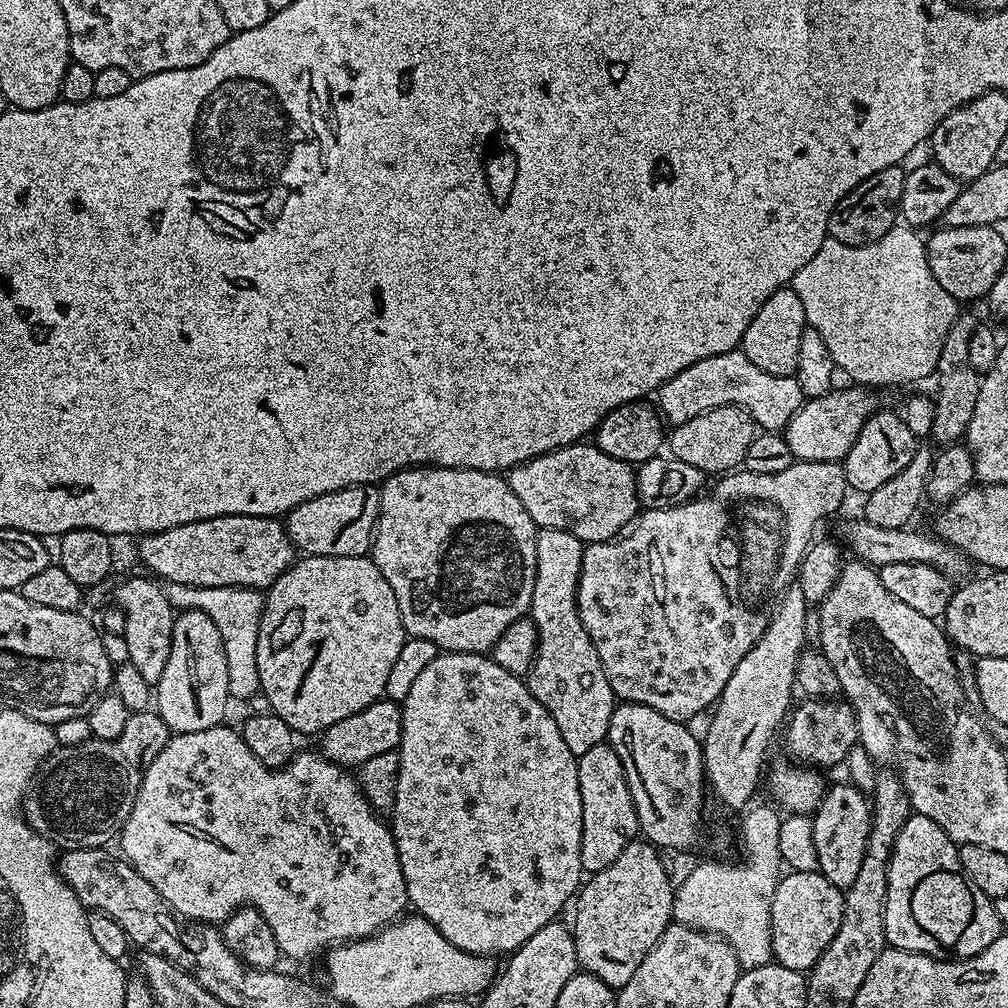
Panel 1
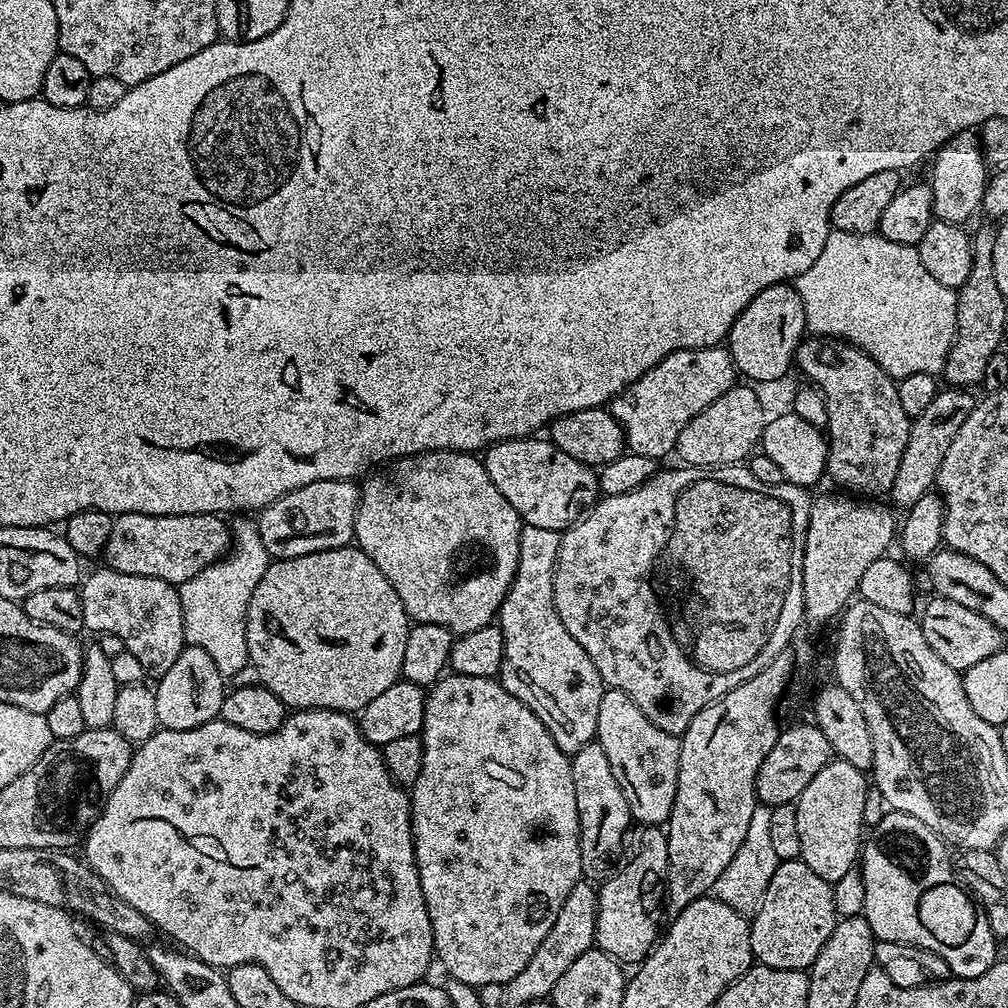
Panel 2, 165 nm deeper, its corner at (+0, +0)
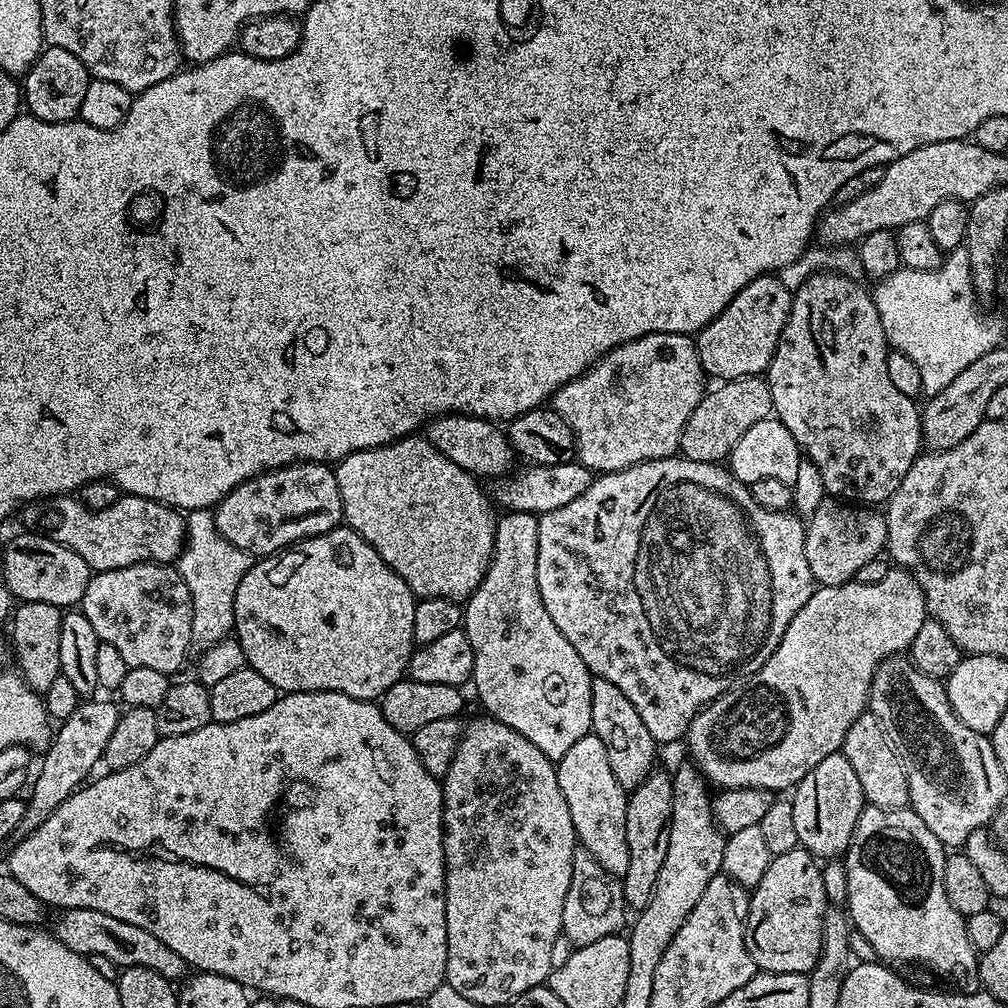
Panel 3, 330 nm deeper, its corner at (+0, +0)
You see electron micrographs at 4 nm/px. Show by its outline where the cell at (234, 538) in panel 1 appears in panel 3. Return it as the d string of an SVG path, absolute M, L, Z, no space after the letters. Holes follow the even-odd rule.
M72 494L45 496L19 509L18 517L32 534L43 534L74 550L93 573L135 564L172 564L185 545L185 517L156 500L121 494L118 502L95 512Z

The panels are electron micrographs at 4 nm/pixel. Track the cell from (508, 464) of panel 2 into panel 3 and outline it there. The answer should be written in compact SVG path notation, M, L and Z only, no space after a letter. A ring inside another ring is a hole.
M450 412L447 416L438 416L428 421L426 438L450 462L462 466L462 470L477 477L492 476L498 478L513 471L514 453L508 441L508 433L499 423L483 420L480 416L464 416L460 412Z

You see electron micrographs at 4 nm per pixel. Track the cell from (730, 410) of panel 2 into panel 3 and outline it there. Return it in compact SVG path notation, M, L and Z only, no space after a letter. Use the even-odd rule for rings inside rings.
M763 375L743 376L741 380L725 380L716 387L720 388L714 389L713 392L712 389L705 391L698 406L694 406L694 414L690 414L690 418L682 430L679 455L683 456L685 460L706 462L707 464L723 461L731 456L732 448L738 442L738 438L742 438L742 434L746 434L746 430L750 430L750 426L754 426L754 422L762 422L773 415L770 386Z

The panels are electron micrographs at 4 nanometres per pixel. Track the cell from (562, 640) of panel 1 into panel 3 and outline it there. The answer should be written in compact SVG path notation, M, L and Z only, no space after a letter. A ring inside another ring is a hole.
M505 511L496 521L496 533L494 534L494 550L492 551L492 561L474 594L468 597L462 608L462 627L466 638L470 638L470 646L474 650L474 670L472 671L471 687L476 687L476 696L480 699L480 704L485 708L487 715L491 719L502 722L510 726L510 730L518 730L522 738L534 742L542 754L546 754L553 762L560 760L578 738L589 735L592 732L592 711L590 710L590 694L592 693L592 681L594 679L588 671L586 662L578 658L578 650L562 638L562 630L554 626L554 621L550 618L550 613L546 606L542 606L542 594L538 594L538 516L535 512L510 512Z

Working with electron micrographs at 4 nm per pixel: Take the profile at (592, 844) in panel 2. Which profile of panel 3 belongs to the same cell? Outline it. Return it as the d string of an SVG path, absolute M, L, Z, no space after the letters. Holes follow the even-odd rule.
M595 734L578 738L555 765L558 786L570 809L579 847L590 853L602 870L623 878L630 867L630 850L626 846L628 792L614 778L614 770L610 770L610 757L606 755L606 746L602 746L602 738Z

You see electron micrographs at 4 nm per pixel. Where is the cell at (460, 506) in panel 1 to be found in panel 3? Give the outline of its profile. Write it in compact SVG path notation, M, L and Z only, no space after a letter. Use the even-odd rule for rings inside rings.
M420 434L406 436L402 440L395 440L392 444L383 444L377 448L358 450L338 461L334 471L338 482L338 494L342 494L343 523L354 529L367 544L374 546L374 550L382 558L382 562L386 562L386 566L393 568L402 578L402 582L406 582L406 586L410 586L413 596L464 602L474 594L474 590L478 590L478 586L492 561L498 512L490 499L489 493L485 489L484 492L480 489L481 481L473 473L462 470L462 466L450 462L450 458L446 458L446 454L439 452L427 438Z

